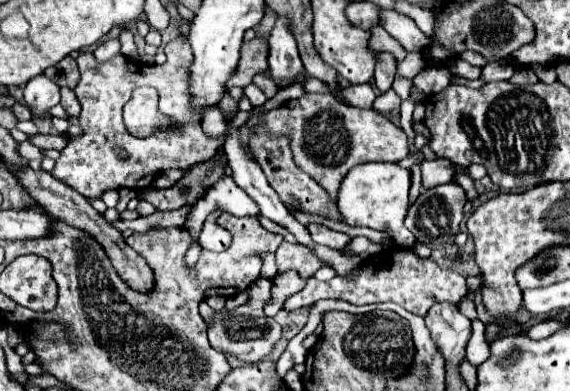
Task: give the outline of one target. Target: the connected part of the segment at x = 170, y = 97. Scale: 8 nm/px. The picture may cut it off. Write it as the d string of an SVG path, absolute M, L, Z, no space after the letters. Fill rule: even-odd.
M184 38L172 40L166 44L164 52L166 52L166 62L162 66L138 64L122 54L116 54L108 62L98 62L92 56L92 52L80 52L76 62L82 78L74 88L74 92L82 104L82 114L78 116L82 134L70 138L60 158L56 160L54 166L56 180L74 188L84 198L100 198L104 192L118 188L144 190L152 186L154 176L160 170L174 168L178 164L198 164L202 160L212 158L218 152L222 144L222 136L210 140L208 136L204 136L200 124L198 128L190 128L190 124L186 124L186 100L188 100L186 80L188 80L190 56L192 56L188 40ZM136 86L152 86L158 90L160 112L170 120L174 120L176 132L154 132L144 140L130 136L122 120L122 108L130 100L130 94ZM118 146L130 154L128 160L118 160L118 156L114 154Z

